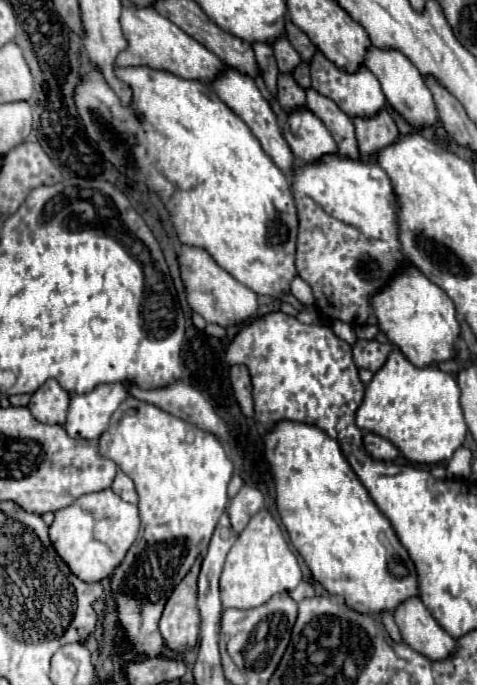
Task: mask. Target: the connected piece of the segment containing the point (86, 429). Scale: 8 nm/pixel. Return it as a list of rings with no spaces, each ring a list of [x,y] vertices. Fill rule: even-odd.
[[[103,383],[83,395],[71,395],[67,435],[75,439],[97,439],[109,425],[113,411],[127,397],[123,383]]]

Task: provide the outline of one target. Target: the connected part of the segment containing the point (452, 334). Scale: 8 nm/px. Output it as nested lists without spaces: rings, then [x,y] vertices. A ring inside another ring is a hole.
[[[401,269],[389,287],[371,297],[371,305],[379,319],[379,329],[415,367],[431,367],[457,357],[455,343],[461,337],[461,325],[455,317],[455,305],[447,293],[431,283],[419,269]]]

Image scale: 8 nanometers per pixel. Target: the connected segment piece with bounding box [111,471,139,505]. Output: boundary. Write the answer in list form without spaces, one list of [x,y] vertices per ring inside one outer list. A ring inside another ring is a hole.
[[[119,471],[117,473],[117,477],[115,477],[115,481],[113,481],[113,487],[111,487],[123,501],[127,501],[127,503],[133,503],[133,505],[137,505],[137,501],[139,501],[139,495],[137,495],[137,491],[135,491],[135,483],[123,473],[123,471]]]

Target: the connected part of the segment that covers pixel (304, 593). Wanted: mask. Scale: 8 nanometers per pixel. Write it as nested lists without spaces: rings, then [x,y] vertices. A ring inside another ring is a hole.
[[[301,581],[291,593],[289,593],[295,601],[301,601],[301,599],[307,599],[307,597],[313,597],[315,593],[313,593],[313,587],[309,585],[309,583],[305,583],[305,581]]]

